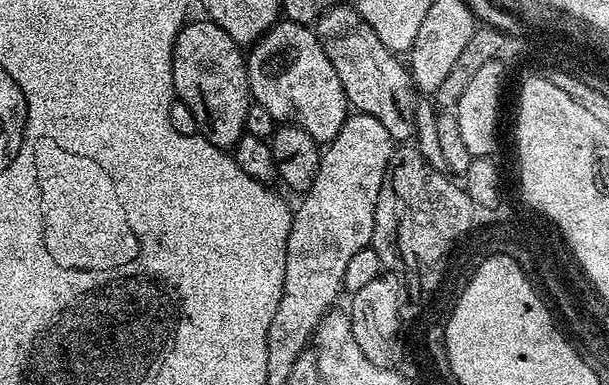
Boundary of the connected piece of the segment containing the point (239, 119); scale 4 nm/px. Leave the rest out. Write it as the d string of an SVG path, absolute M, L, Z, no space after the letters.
M208 18L200 19L190 19L182 24L173 43L173 91L176 99L183 101L191 114L195 114L198 133L217 148L231 150L237 145L239 138L246 135L245 123L251 103L247 60L243 55L242 45L236 44L227 34L227 30Z

